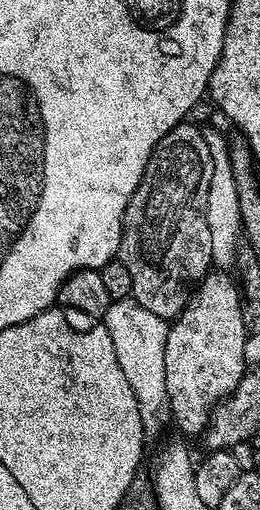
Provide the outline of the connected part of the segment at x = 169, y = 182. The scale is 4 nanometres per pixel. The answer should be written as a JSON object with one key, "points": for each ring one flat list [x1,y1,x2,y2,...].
{"points":[[182,121,159,141,147,161,145,176,135,189,125,210,125,221,121,224,121,250,119,258,131,272,132,299,143,309,155,313,155,317,172,321,181,314,187,301,197,290,197,284,210,274,213,267,211,257,211,229,207,225,207,193,211,189,213,158,205,140,205,132,199,126]]}

